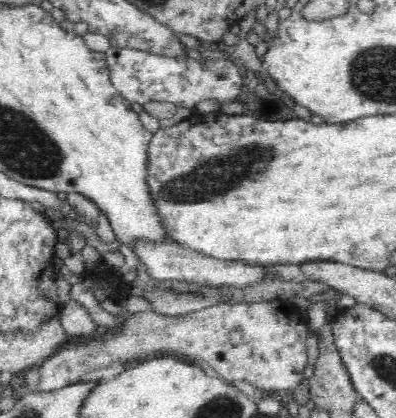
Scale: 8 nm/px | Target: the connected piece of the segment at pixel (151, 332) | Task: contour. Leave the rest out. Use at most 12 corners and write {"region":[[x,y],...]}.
{"region":[[289,299],[137,312],[69,340],[37,390],[147,353],[271,393],[296,388],[308,322]]}

